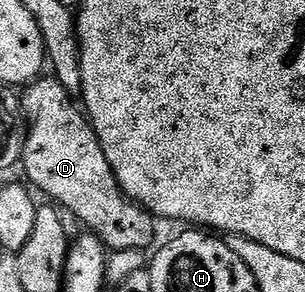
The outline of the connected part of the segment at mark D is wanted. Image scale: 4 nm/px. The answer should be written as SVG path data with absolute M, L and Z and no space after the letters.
M44 80L33 81L22 93L22 117L25 122L28 120L28 138L22 141L22 170L29 177L27 180L37 190L40 188L48 196L45 198L59 206L65 214L73 213L88 228L85 230L104 244L105 250L117 253L131 249L147 250L147 245L156 237L157 222L148 210L130 200L122 191L110 163L106 163L106 151L102 151L98 135L81 106L72 102L75 101L73 94L68 93L60 81Z

